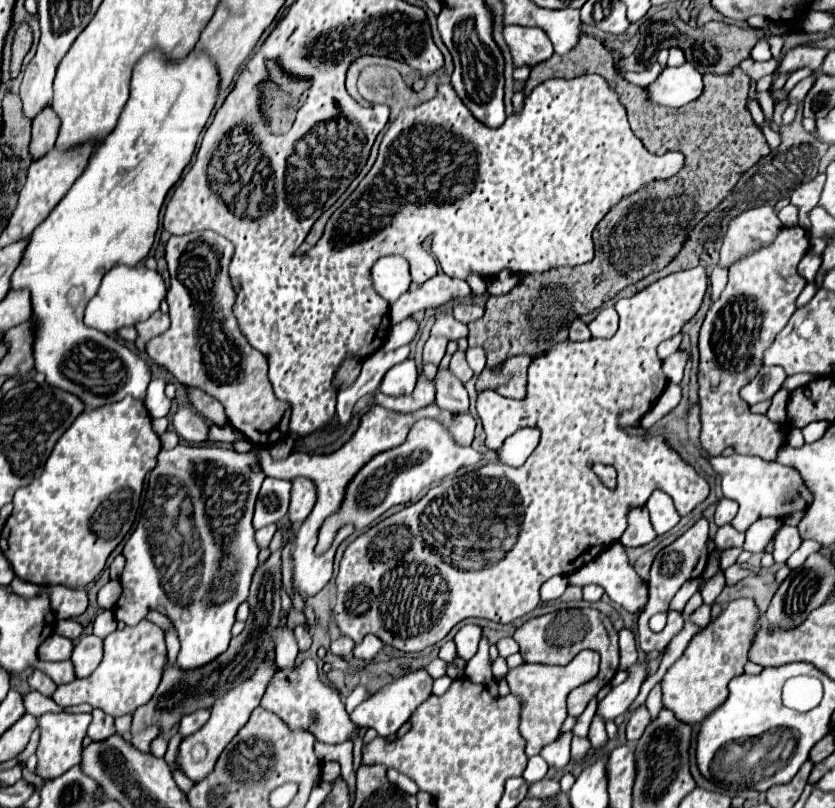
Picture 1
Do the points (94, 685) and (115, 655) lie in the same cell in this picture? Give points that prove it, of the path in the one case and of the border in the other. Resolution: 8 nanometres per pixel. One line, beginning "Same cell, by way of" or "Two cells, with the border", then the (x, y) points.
Same cell, by way of (106, 670)

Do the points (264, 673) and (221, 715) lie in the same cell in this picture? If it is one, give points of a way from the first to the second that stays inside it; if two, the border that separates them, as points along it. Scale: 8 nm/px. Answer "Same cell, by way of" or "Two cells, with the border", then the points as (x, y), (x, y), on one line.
Same cell, by way of (245, 699)

